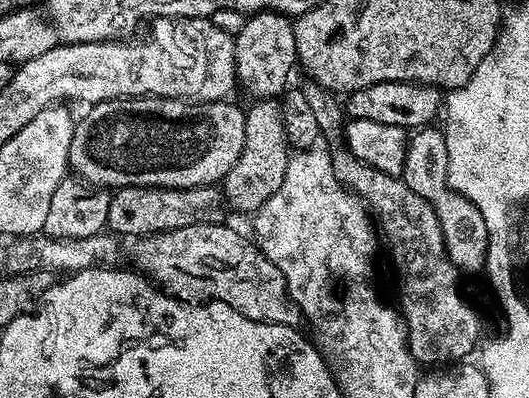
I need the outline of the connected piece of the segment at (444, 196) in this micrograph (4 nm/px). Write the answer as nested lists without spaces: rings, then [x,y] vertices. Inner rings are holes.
[[[435,125],[416,130],[407,140],[405,165],[401,178],[433,207],[440,221],[441,233],[447,246],[448,256],[460,272],[484,270],[487,261],[487,229],[485,217],[465,197],[456,195],[447,184],[447,150],[445,134]]]

